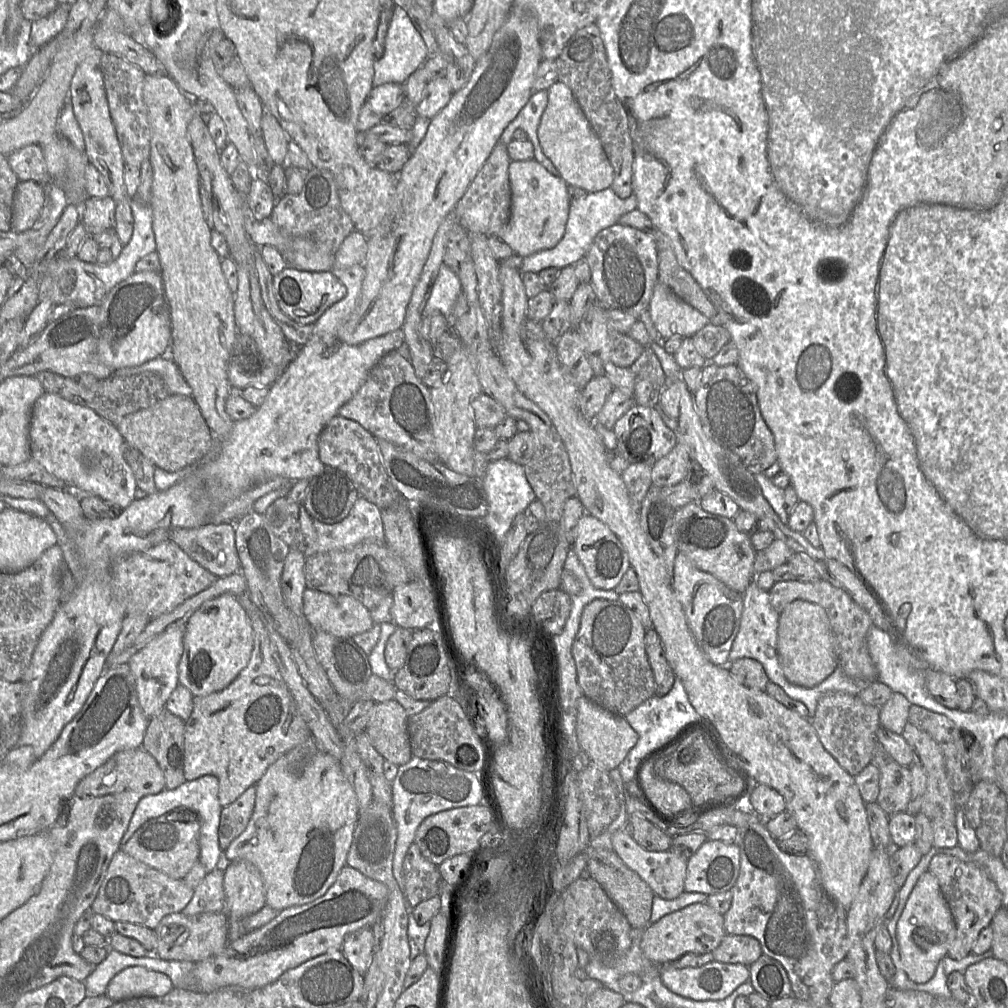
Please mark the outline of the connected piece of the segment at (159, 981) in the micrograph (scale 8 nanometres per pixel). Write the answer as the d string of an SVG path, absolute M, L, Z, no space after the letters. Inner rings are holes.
M141 966L127 967L109 982L106 995L115 1002L134 997L162 997L174 988L163 973Z

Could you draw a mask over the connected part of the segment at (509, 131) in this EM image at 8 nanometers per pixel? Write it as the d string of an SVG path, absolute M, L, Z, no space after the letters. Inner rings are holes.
M547 90L533 92L525 106L521 109L516 118L504 129L500 142L506 146L513 140L513 132L520 128L528 135L528 140L536 141L540 144L538 138L538 127L541 117L545 111L549 100Z

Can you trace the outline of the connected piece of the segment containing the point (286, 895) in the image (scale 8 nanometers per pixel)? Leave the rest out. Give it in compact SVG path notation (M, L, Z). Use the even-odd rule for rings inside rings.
M310 738L270 765L255 787L253 814L244 832L224 851L226 858L230 862L247 861L259 871L264 882L266 904L278 913L320 898L347 865L346 859L359 816L356 794L342 772L340 761L320 749ZM298 768L301 773L295 774L294 770Z

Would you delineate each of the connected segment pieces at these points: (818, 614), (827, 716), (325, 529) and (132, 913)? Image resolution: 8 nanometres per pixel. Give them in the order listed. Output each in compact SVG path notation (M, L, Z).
M801 599L789 603L780 613L777 651L790 683L813 688L823 682L839 664L837 638L825 609Z
M827 692L818 700L810 720L824 748L853 777L871 762L880 726L879 712L879 707L864 703L857 695Z
M359 497L355 501L350 513L341 522L328 525L313 519L313 526L317 532L317 541L307 545L304 551L305 558L332 550L348 549L363 542L385 544L385 532L380 509L363 497Z
M120 849L111 859L90 910L113 922L130 922L155 930L163 917L183 911L193 894L194 889L183 880L173 879Z

